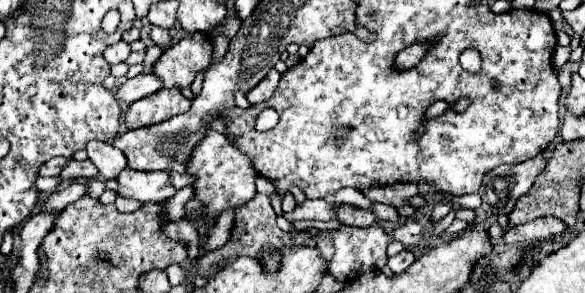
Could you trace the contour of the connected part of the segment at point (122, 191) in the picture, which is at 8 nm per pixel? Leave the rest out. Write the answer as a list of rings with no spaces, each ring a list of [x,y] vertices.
[[[126,168],[118,176],[118,194],[134,198],[140,202],[162,202],[176,194],[176,188],[170,182],[170,172],[134,172]]]

